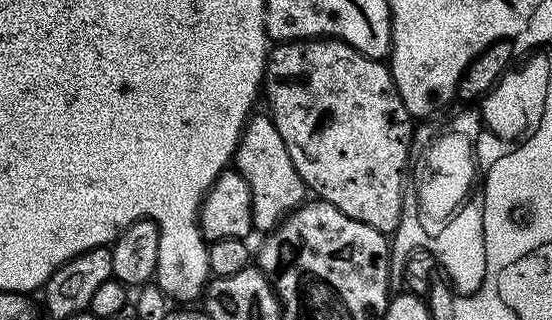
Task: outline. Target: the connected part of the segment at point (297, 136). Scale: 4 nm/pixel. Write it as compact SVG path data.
M325 38L321 45L311 40L276 45L269 54L269 74L265 82L266 109L308 191L316 199L345 212L345 216L353 216L353 220L361 220L361 224L369 224L369 228L377 228L382 234L394 235L403 208L413 119L397 92L390 65L357 52L357 48L337 38Z

